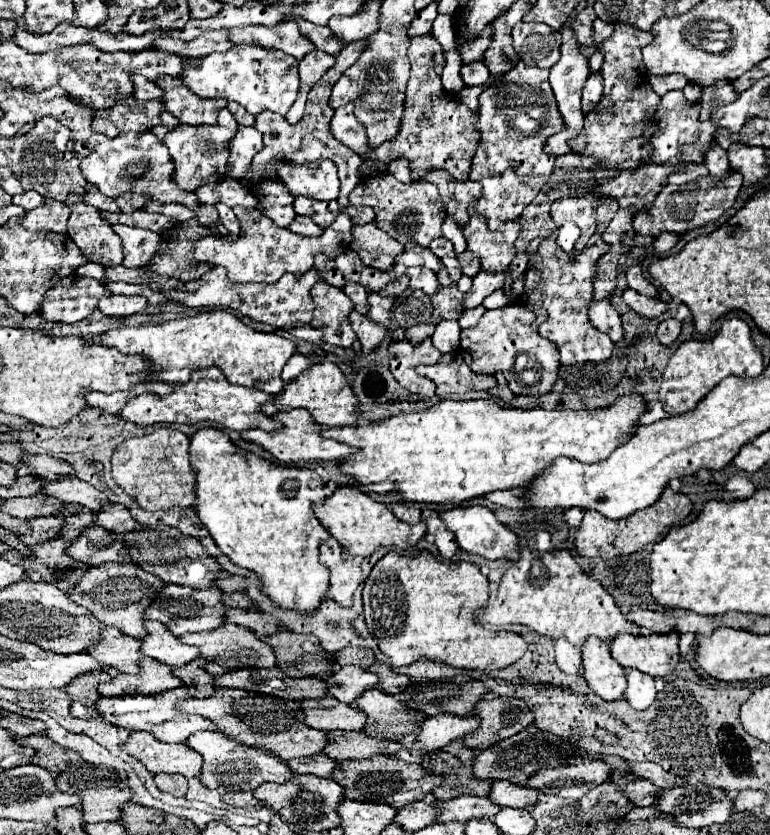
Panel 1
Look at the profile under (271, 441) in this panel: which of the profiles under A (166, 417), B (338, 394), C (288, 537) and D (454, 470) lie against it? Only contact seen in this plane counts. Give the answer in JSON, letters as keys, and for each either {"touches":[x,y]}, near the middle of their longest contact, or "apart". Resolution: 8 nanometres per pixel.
{"A":{"touches":[265,430]},"B":{"touches":[301,408]},"C":{"touches":[286,463]},"D":{"touches":[339,442]}}

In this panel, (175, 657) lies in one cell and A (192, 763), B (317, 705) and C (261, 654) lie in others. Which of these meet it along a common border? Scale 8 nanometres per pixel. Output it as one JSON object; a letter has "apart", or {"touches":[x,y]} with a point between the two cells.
{"A":"apart","B":"apart","C":{"touches":[190,644]}}

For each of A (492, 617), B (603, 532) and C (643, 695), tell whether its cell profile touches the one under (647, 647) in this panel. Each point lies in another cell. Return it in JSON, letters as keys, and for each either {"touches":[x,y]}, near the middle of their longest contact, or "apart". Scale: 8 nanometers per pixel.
{"A":{"touches":[624,633]},"B":"apart","C":{"touches":[639,671]}}

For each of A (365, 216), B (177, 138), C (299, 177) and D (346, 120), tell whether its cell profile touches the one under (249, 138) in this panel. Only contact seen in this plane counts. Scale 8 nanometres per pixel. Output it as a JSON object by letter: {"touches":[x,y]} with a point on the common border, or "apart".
{"A":"apart","B":{"touches":[228,150]},"C":"apart","D":"apart"}

